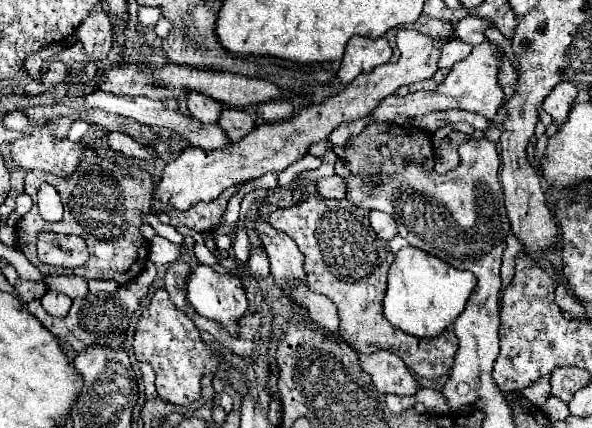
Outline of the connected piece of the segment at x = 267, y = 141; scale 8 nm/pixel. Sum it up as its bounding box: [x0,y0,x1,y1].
[154,30,442,214]

